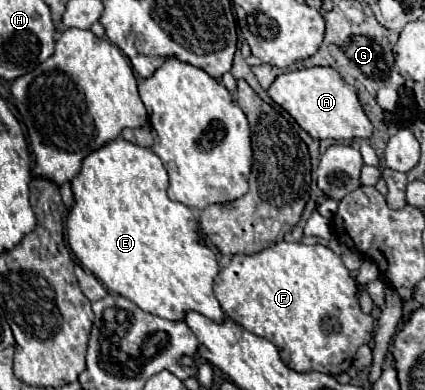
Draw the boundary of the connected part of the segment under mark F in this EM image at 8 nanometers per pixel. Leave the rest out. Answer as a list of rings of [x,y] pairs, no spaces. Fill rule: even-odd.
[[[281,241],[253,255],[233,255],[231,263],[215,277],[215,297],[231,321],[271,341],[279,349],[283,363],[299,373],[345,373],[355,359],[357,347],[373,339],[373,317],[361,311],[349,269],[343,265],[341,257],[325,245]]]

